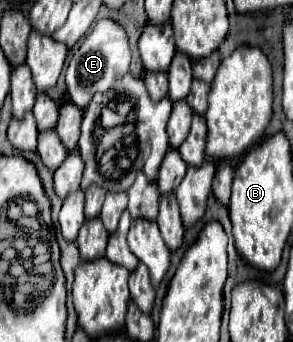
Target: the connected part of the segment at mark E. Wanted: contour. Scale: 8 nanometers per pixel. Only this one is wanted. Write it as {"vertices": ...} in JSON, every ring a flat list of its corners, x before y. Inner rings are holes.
{"vertices":[[108,18,100,20,86,36,82,46,72,54,72,60,66,68,66,88,68,88,70,100,78,108,86,108,96,92,110,90,116,80,120,80,130,72,130,60,132,60,132,52,130,52,124,28,114,20,108,20]]}

